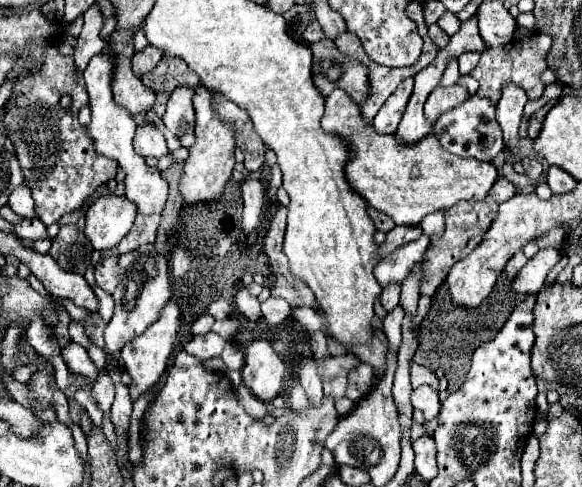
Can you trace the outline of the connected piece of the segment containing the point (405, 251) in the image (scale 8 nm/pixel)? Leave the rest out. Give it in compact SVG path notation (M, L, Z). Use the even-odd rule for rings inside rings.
M422 235L420 239L410 241L410 243L402 245L400 249L392 251L390 255L386 255L386 257L376 265L376 269L374 269L374 277L378 279L378 283L380 283L382 287L386 287L386 285L392 283L392 281L402 283L404 277L410 273L412 265L416 265L416 263L422 259L422 255L424 255L424 251L428 249L428 245L430 245L428 235Z

